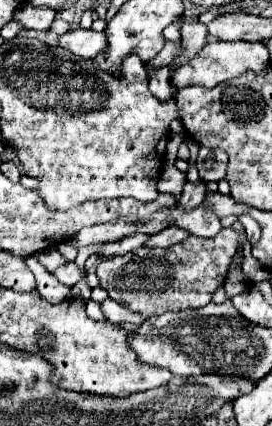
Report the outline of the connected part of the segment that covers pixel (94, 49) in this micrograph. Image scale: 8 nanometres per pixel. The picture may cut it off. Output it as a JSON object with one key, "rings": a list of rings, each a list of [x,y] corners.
{"rings":[[[75,29],[59,37],[59,47],[71,51],[73,55],[91,59],[97,57],[105,49],[105,31],[91,29]]]}

